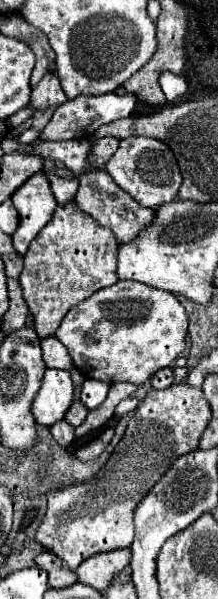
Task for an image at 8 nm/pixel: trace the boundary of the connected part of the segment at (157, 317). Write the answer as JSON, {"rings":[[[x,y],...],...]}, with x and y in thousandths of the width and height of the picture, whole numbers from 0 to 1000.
{"rings":[[[537,469],[344,509],[298,526],[252,563],[307,579],[335,609],[399,633],[656,643],[729,616],[784,613],[839,589],[858,546],[849,513],[794,489],[628,469]]]}

